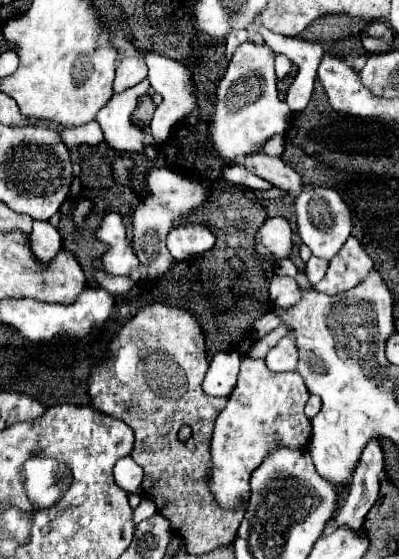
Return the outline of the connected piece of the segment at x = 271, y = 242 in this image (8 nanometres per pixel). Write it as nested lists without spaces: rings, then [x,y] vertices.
[[[274,216],[264,220],[264,224],[256,234],[256,252],[268,262],[276,262],[290,256],[292,230],[286,218]]]

